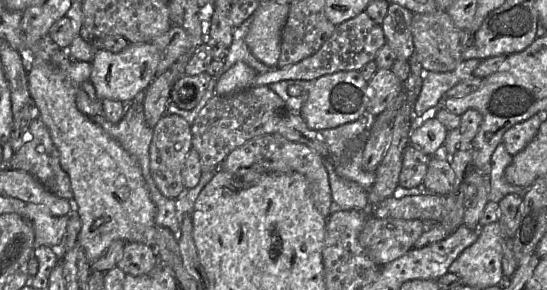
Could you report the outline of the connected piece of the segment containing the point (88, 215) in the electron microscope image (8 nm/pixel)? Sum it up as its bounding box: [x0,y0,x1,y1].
[27,51,157,263]

